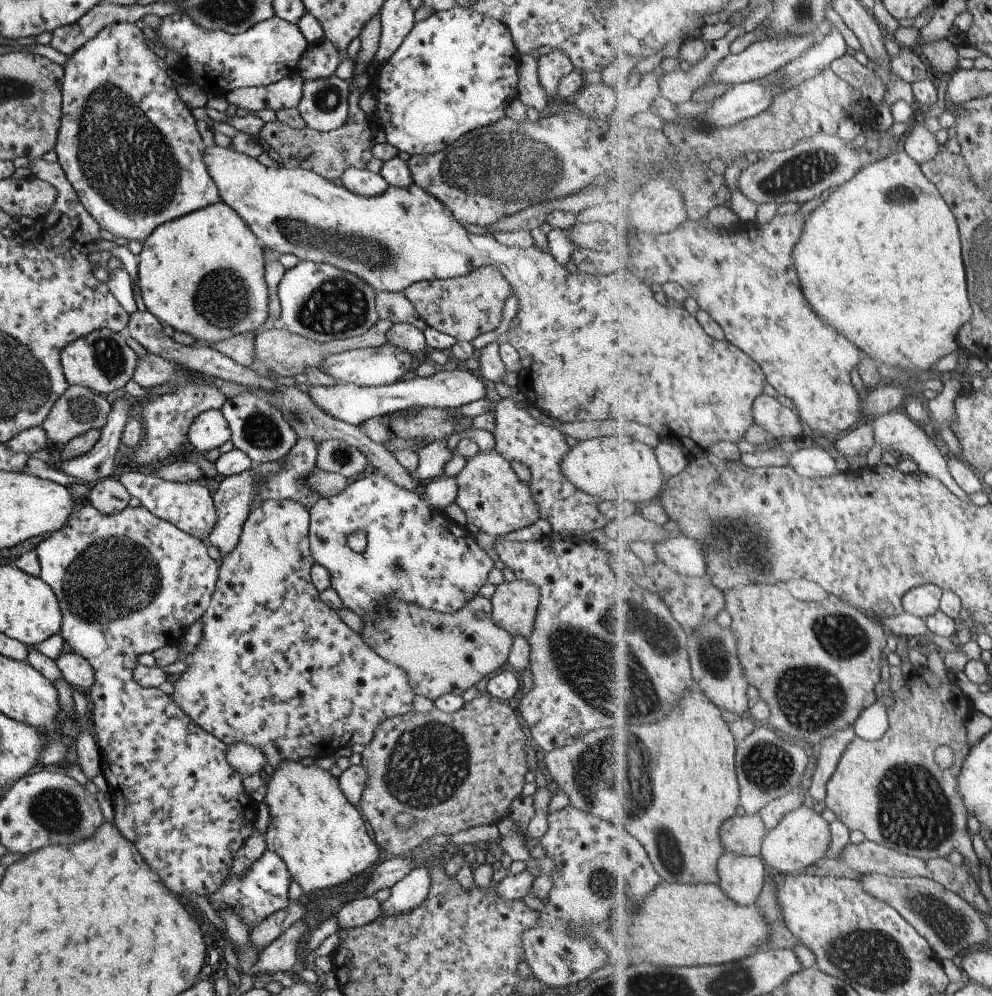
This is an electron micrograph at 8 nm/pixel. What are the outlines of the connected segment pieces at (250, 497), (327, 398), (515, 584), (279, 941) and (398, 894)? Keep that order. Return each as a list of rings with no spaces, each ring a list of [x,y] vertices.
[[[279,458],[273,462],[254,465],[250,470],[245,470],[237,475],[228,475],[227,477],[219,478],[219,486],[212,496],[213,507],[217,518],[215,526],[208,536],[209,544],[215,546],[219,550],[221,557],[229,554],[229,550],[233,550],[233,546],[237,544],[239,534],[241,534],[241,526],[245,522],[245,518],[249,515],[250,510],[253,508],[251,502],[257,498],[255,490],[259,488],[259,482],[263,478],[267,478],[267,474],[275,474],[275,470],[279,470],[279,466],[283,464],[285,458]]]
[[[455,368],[454,370],[435,372],[428,378],[415,376],[389,385],[373,387],[340,382],[333,383],[331,386],[309,385],[307,392],[311,402],[320,410],[323,410],[329,416],[333,416],[333,418],[337,418],[337,420],[357,427],[361,422],[369,418],[381,417],[399,410],[418,407],[457,409],[483,399],[486,394],[485,388],[477,377],[477,373],[465,370],[465,368]]]
[[[525,580],[506,581],[495,586],[488,599],[491,621],[509,632],[511,637],[528,638],[539,602],[539,588]]]
[[[295,920],[285,932],[281,932],[275,940],[271,940],[259,952],[255,964],[249,971],[250,976],[257,976],[259,972],[271,975],[277,971],[290,974],[297,967],[296,955],[299,940],[308,936],[309,933],[307,923]]]
[[[425,865],[416,866],[390,887],[391,894],[380,904],[380,914],[397,916],[413,910],[429,894],[429,884],[431,884],[431,874]]]

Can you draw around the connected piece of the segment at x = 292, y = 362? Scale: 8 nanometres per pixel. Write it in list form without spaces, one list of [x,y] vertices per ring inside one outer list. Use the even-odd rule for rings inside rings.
[[[378,319],[373,326],[368,330],[365,330],[360,336],[320,342],[309,340],[309,338],[303,338],[303,336],[299,336],[299,334],[293,334],[293,332],[289,332],[287,328],[285,330],[279,330],[276,328],[272,330],[262,330],[260,328],[257,329],[255,342],[253,342],[255,360],[259,360],[263,366],[267,366],[270,374],[279,375],[281,377],[294,377],[297,374],[305,374],[305,369],[309,367],[321,370],[319,366],[321,366],[323,358],[327,358],[331,356],[331,354],[386,344],[385,332],[387,332],[391,326],[392,324],[389,320]]]

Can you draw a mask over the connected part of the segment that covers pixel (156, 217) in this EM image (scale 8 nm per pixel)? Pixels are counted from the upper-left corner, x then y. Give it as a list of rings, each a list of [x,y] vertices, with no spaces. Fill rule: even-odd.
[[[112,23],[105,26],[91,40],[87,40],[81,48],[77,48],[63,65],[63,79],[61,86],[61,117],[59,118],[59,129],[57,130],[56,142],[53,151],[57,155],[57,165],[63,170],[66,180],[71,184],[77,199],[83,209],[97,225],[118,238],[142,242],[151,232],[165,222],[180,218],[181,216],[201,210],[209,204],[222,202],[219,192],[211,176],[207,174],[207,168],[203,164],[203,150],[205,145],[197,131],[196,120],[191,116],[190,109],[177,96],[177,84],[166,74],[166,66],[162,59],[162,53],[153,49],[144,37],[142,30],[134,23]]]

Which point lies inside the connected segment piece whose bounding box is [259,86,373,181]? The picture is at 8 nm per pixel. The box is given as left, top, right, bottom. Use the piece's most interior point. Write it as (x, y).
(328, 154)

